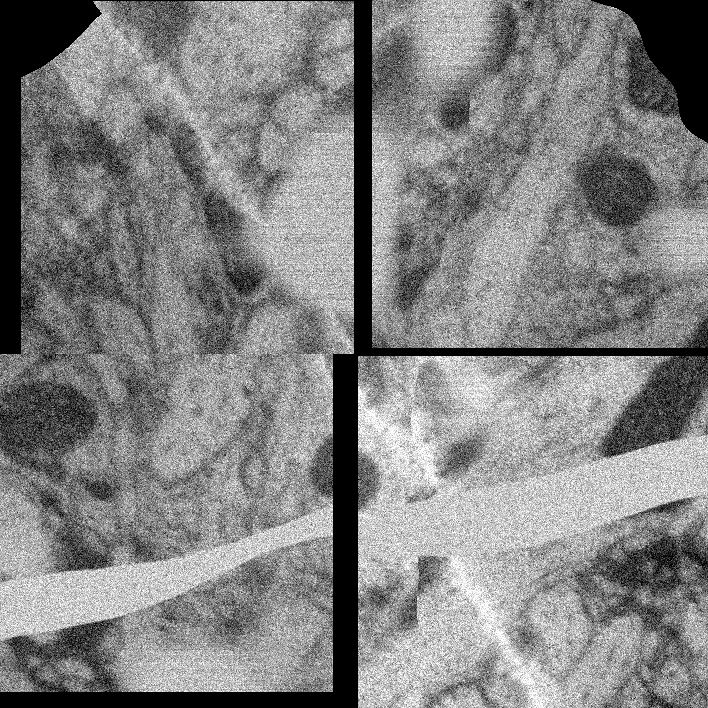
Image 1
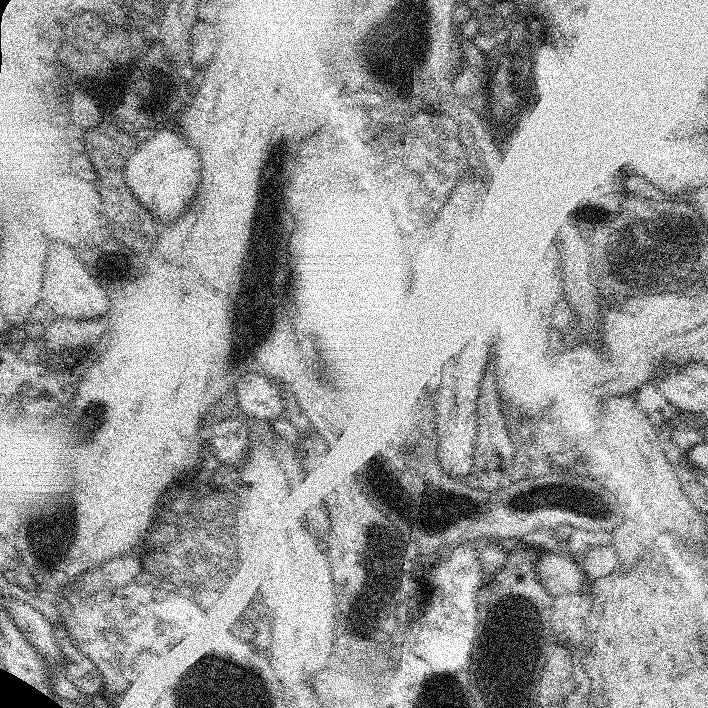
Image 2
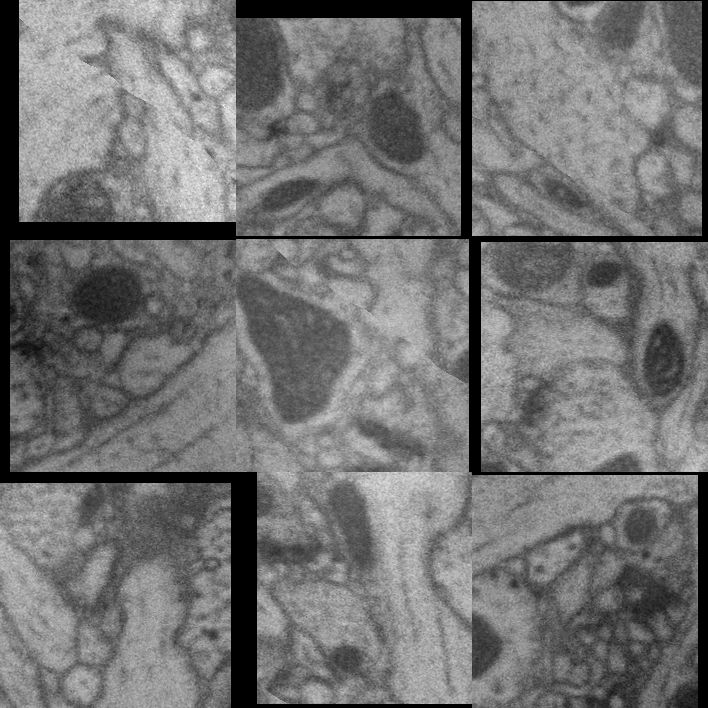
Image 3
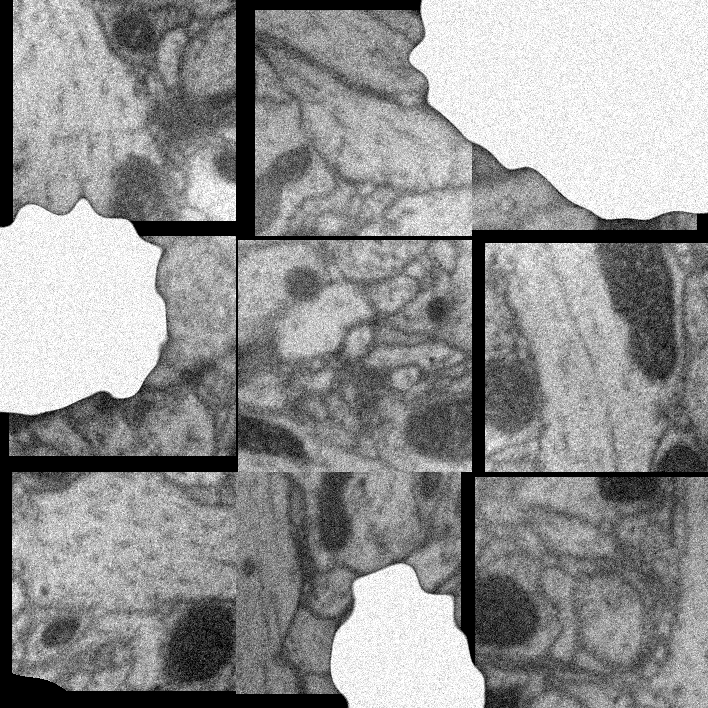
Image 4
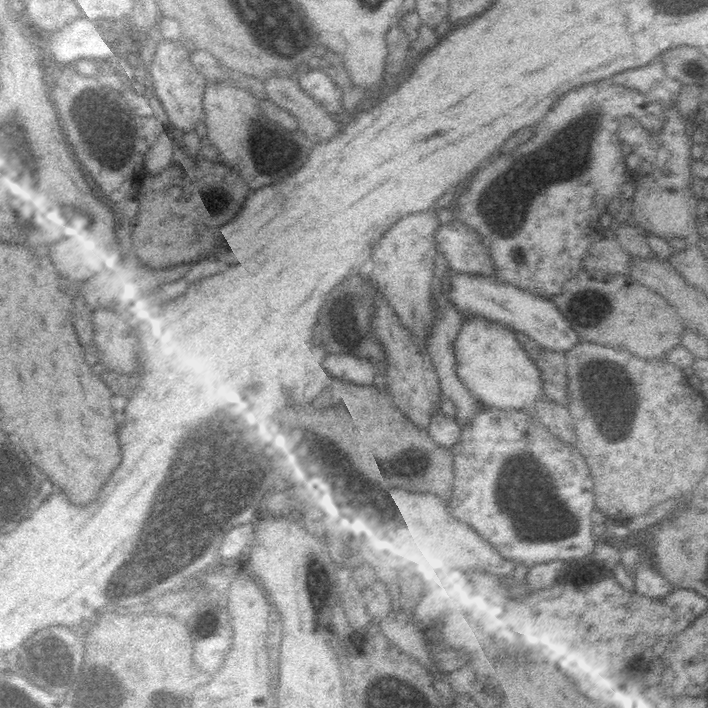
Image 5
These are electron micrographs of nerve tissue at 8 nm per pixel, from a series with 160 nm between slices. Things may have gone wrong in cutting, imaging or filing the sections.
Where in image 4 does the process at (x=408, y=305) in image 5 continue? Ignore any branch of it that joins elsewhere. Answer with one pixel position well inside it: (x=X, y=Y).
(x=309, y=642)

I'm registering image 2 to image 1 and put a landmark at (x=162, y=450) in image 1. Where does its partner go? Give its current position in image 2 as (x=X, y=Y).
(x=538, y=279)

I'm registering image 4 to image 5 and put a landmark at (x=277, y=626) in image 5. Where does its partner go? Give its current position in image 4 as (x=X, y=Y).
(x=281, y=32)

